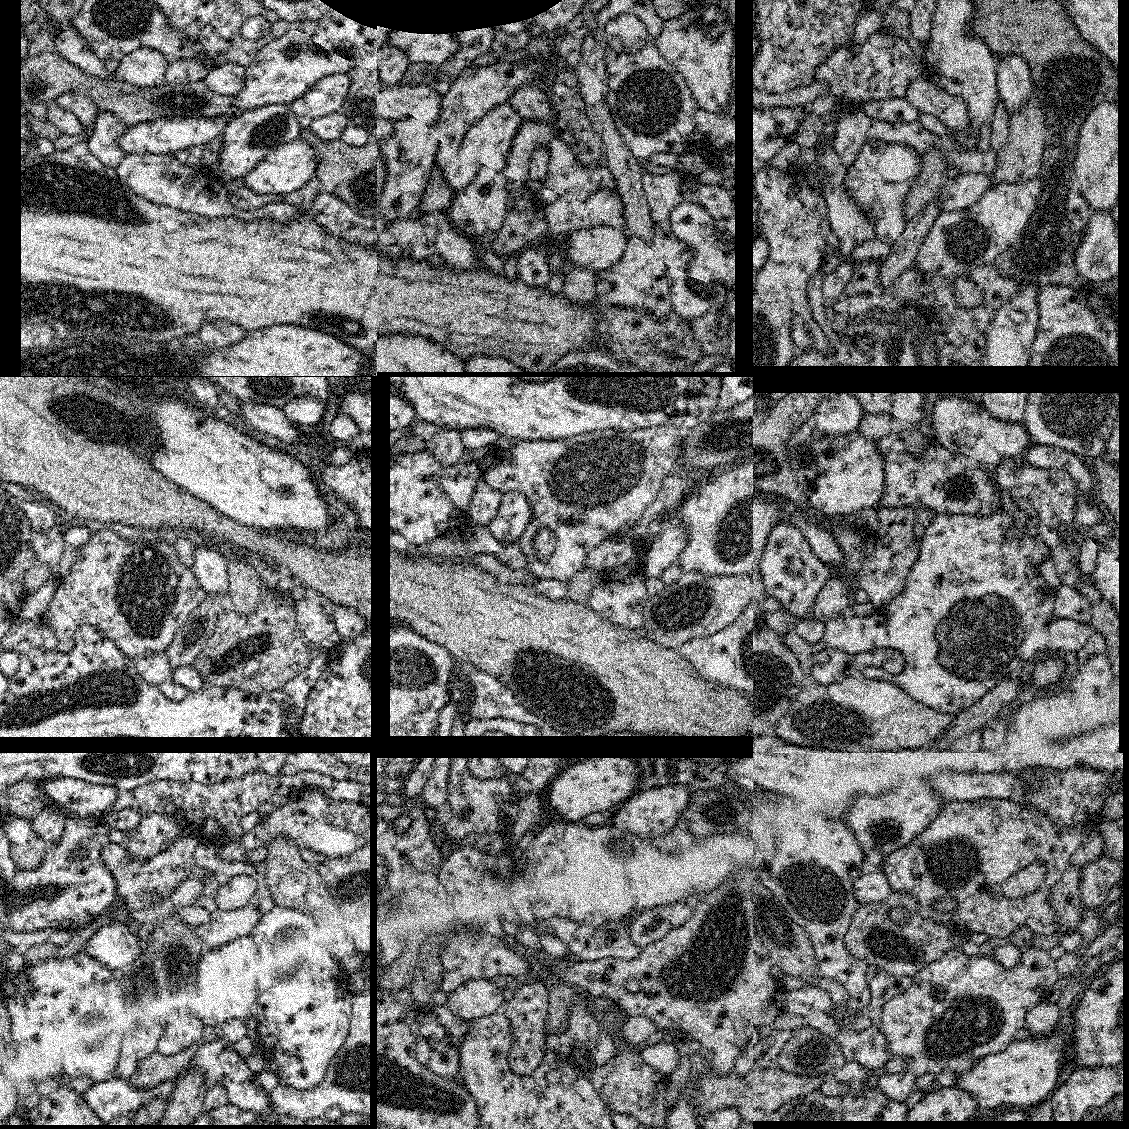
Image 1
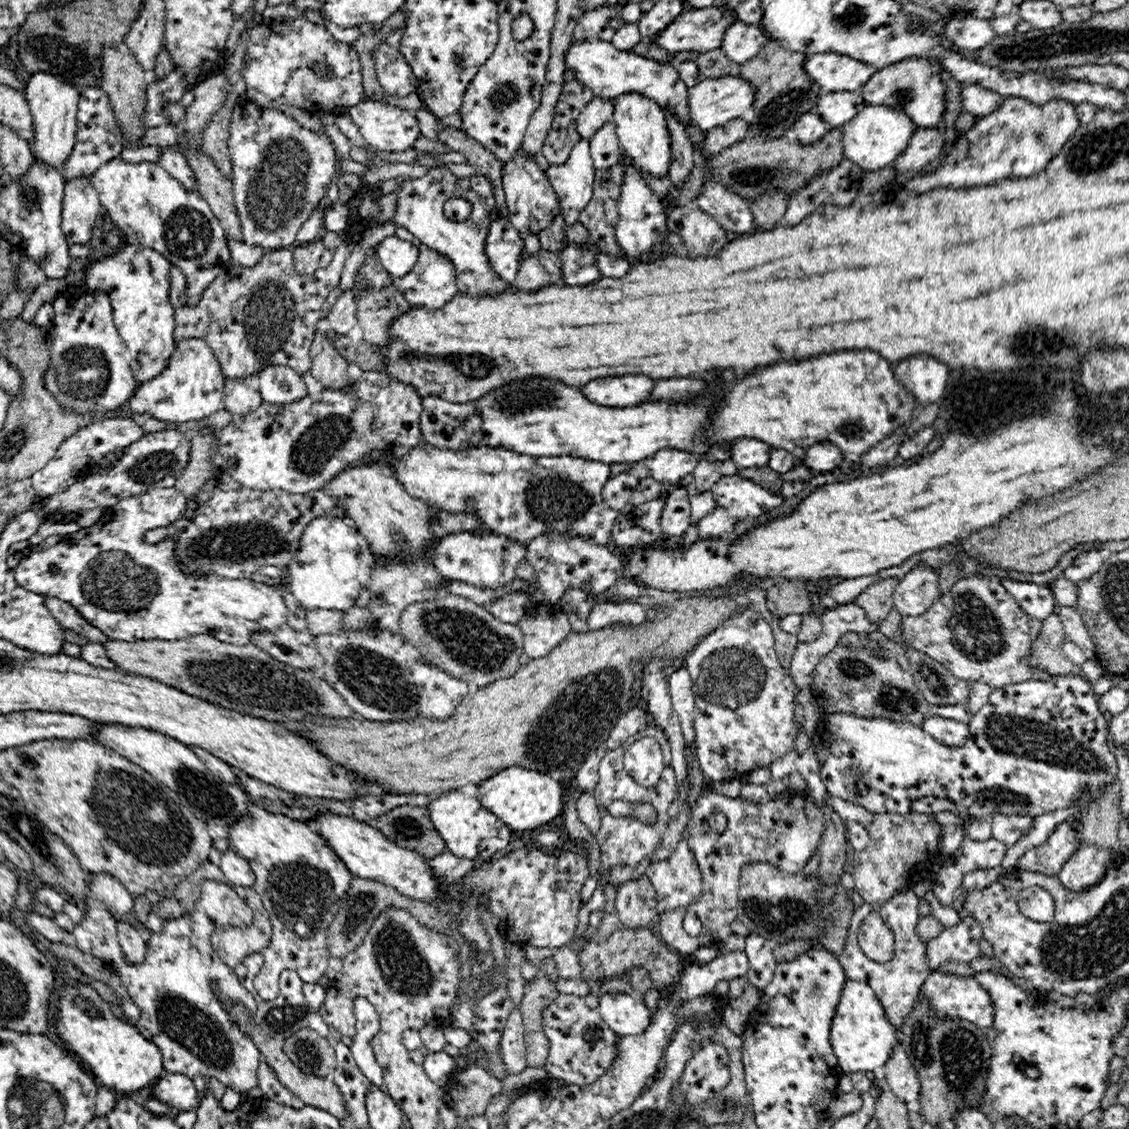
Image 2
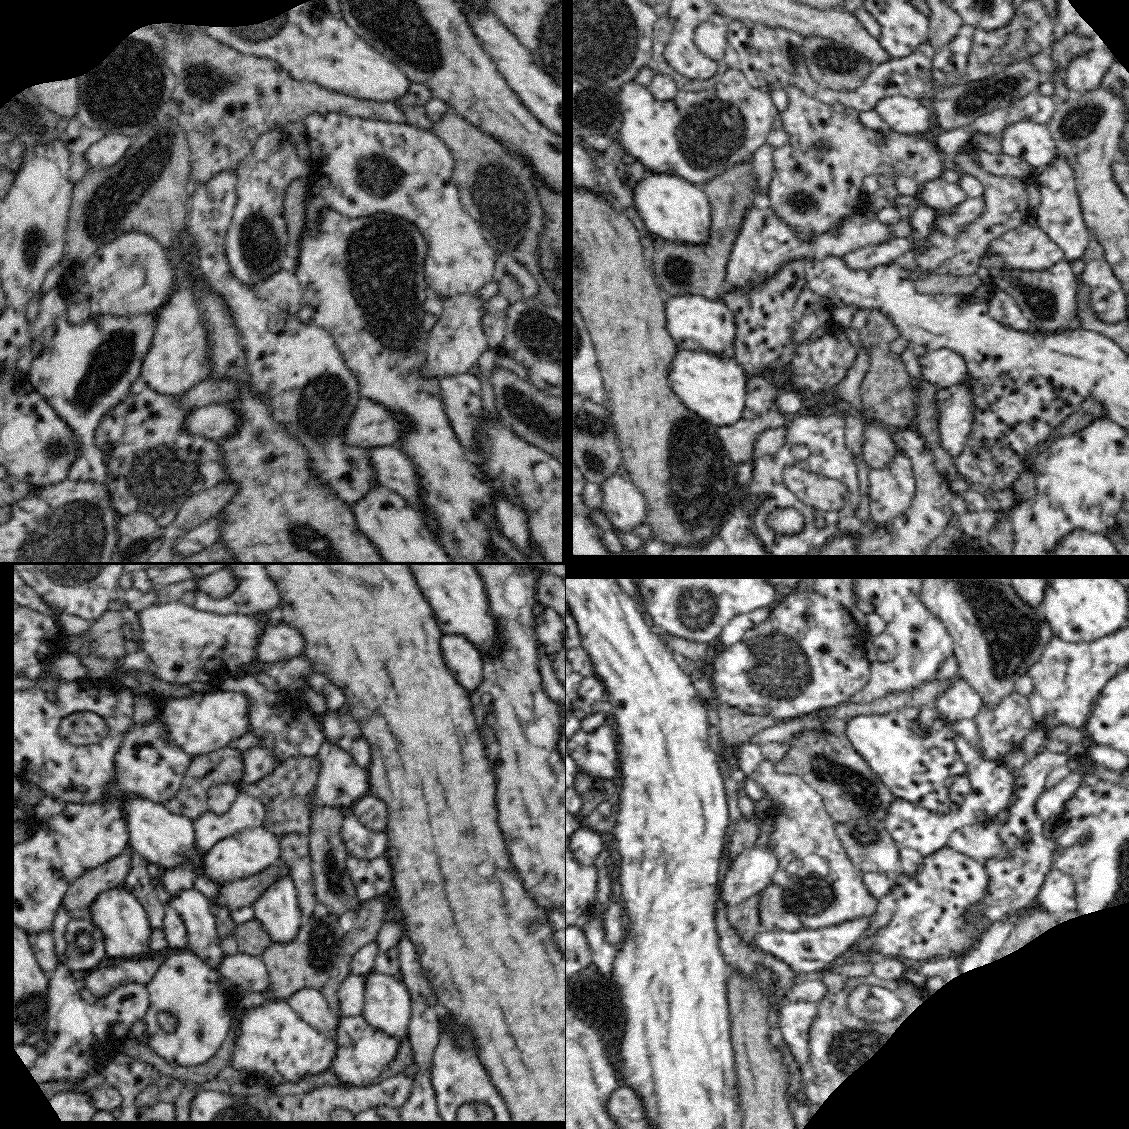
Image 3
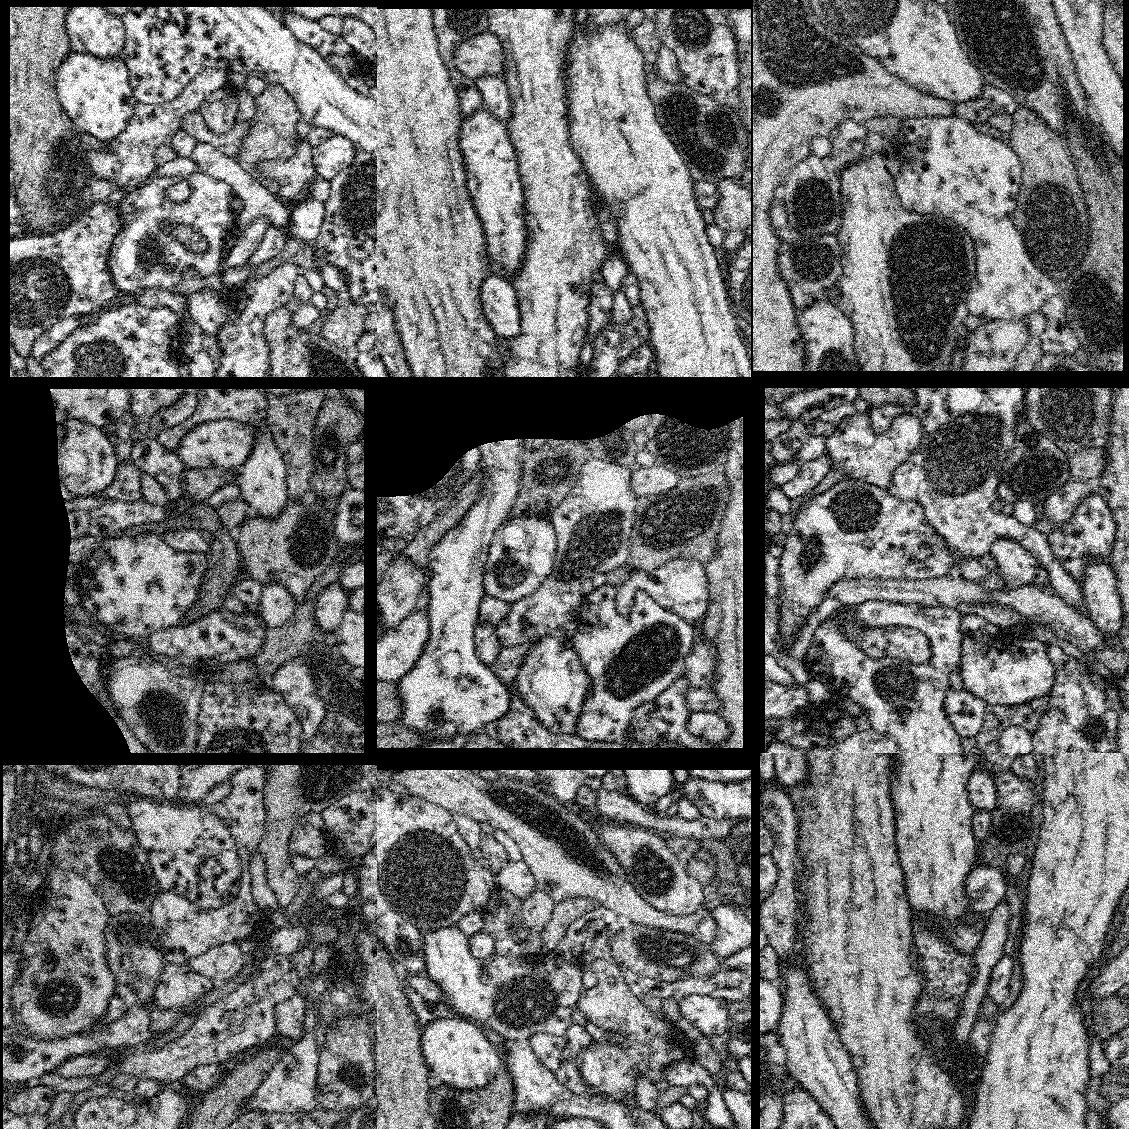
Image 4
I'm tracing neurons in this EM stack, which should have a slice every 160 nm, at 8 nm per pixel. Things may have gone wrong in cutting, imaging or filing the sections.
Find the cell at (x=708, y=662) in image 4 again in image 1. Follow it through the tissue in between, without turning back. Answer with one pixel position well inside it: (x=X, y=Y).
(x=965, y=430)

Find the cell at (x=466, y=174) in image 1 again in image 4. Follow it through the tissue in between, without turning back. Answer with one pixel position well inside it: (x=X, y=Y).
(x=225, y=444)

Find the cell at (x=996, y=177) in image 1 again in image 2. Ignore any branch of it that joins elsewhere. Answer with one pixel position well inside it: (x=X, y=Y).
(x=125, y=81)

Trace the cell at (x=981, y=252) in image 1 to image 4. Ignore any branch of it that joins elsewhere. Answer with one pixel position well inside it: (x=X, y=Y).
(x=552, y=681)

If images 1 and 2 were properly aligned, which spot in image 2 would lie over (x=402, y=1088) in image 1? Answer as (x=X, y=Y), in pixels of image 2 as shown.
(x=701, y=1111)

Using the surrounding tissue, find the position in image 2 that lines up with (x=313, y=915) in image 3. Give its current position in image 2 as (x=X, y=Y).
(x=731, y=136)

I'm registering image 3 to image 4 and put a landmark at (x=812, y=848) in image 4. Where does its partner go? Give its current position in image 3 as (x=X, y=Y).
(x=415, y=837)

